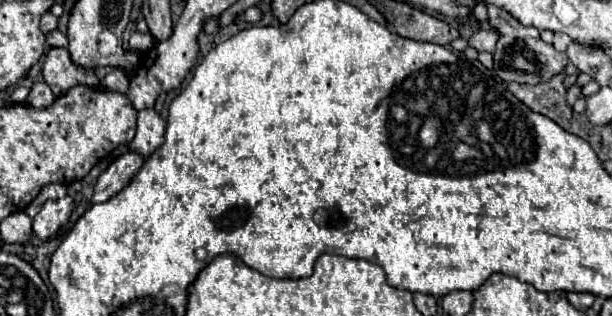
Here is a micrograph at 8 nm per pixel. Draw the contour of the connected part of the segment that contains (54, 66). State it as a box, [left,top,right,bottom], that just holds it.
[42,48,100,96]

